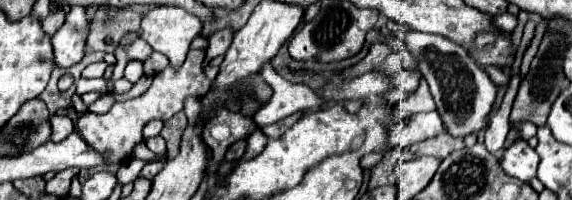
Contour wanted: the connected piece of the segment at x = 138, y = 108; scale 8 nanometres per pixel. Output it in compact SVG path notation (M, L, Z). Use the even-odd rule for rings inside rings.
M190 50L186 62L180 66L180 70L170 70L170 66L166 70L162 70L158 76L154 76L152 86L138 98L128 100L128 102L116 102L110 112L98 116L92 112L86 112L84 116L80 116L78 120L78 128L84 136L84 140L100 154L106 156L108 164L116 164L116 162L124 162L132 156L132 150L138 142L142 142L142 128L146 122L160 118L160 120L168 120L172 118L176 112L180 112L184 108L184 100L188 96L196 96L202 98L208 92L208 78L202 72L202 64L204 64L204 52L202 50Z

